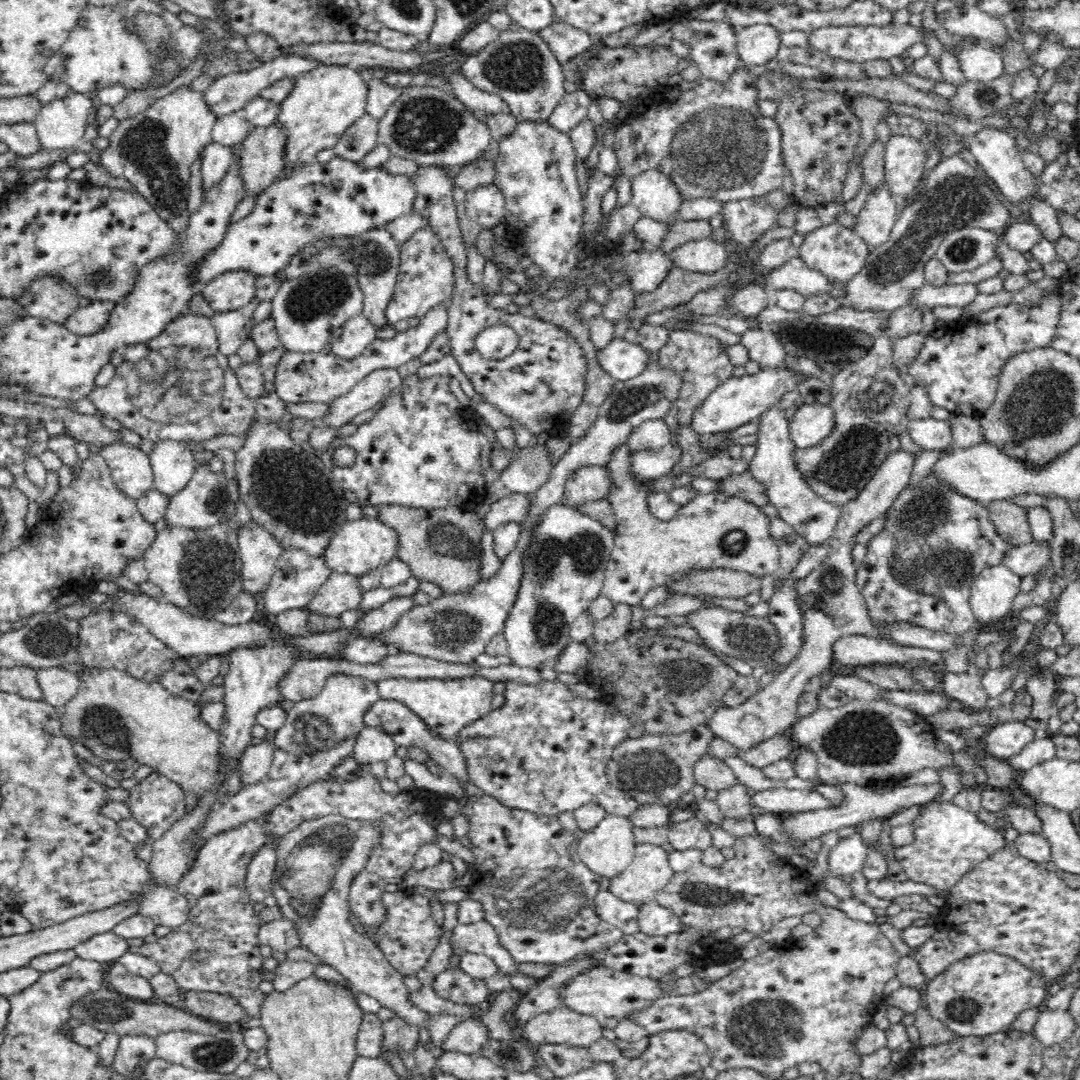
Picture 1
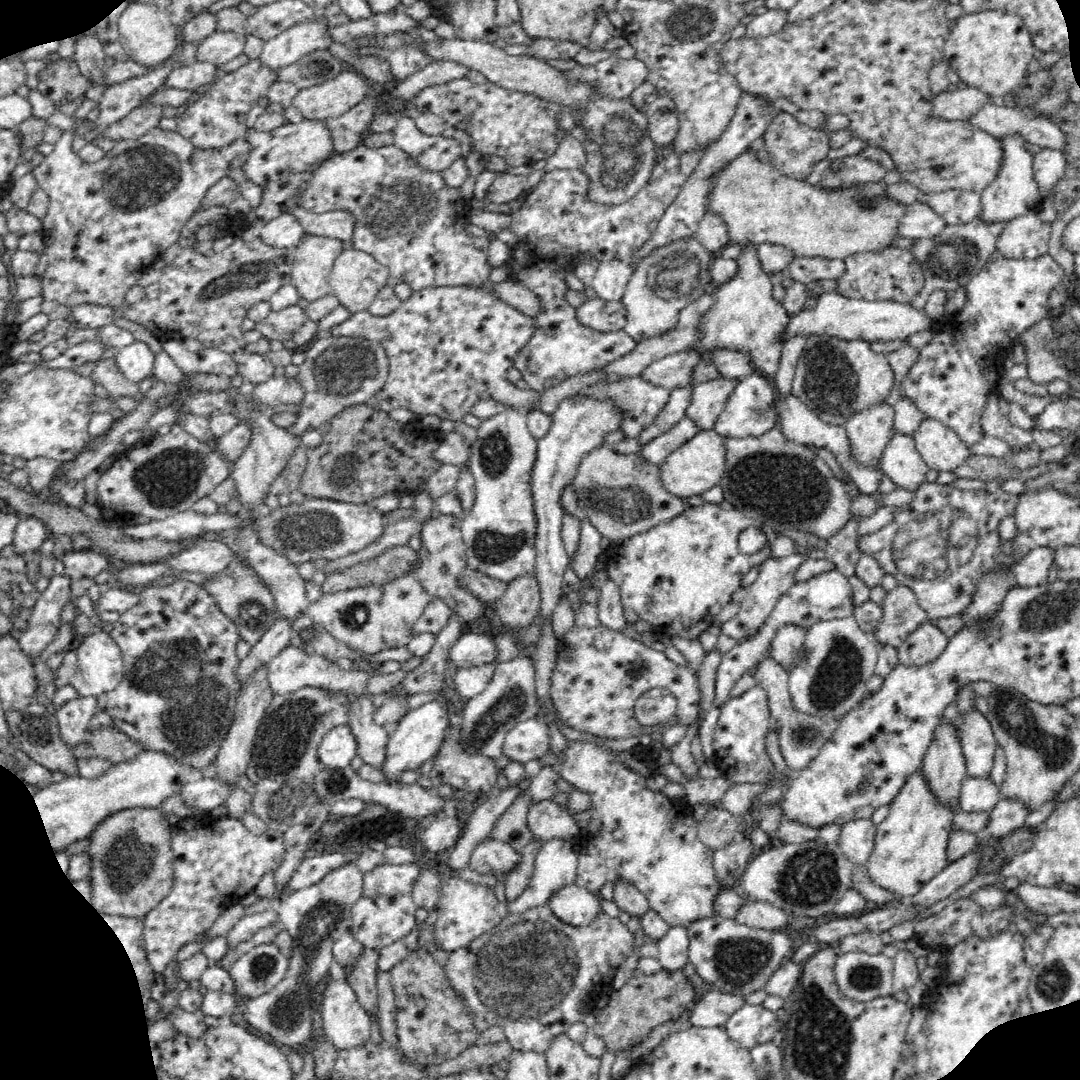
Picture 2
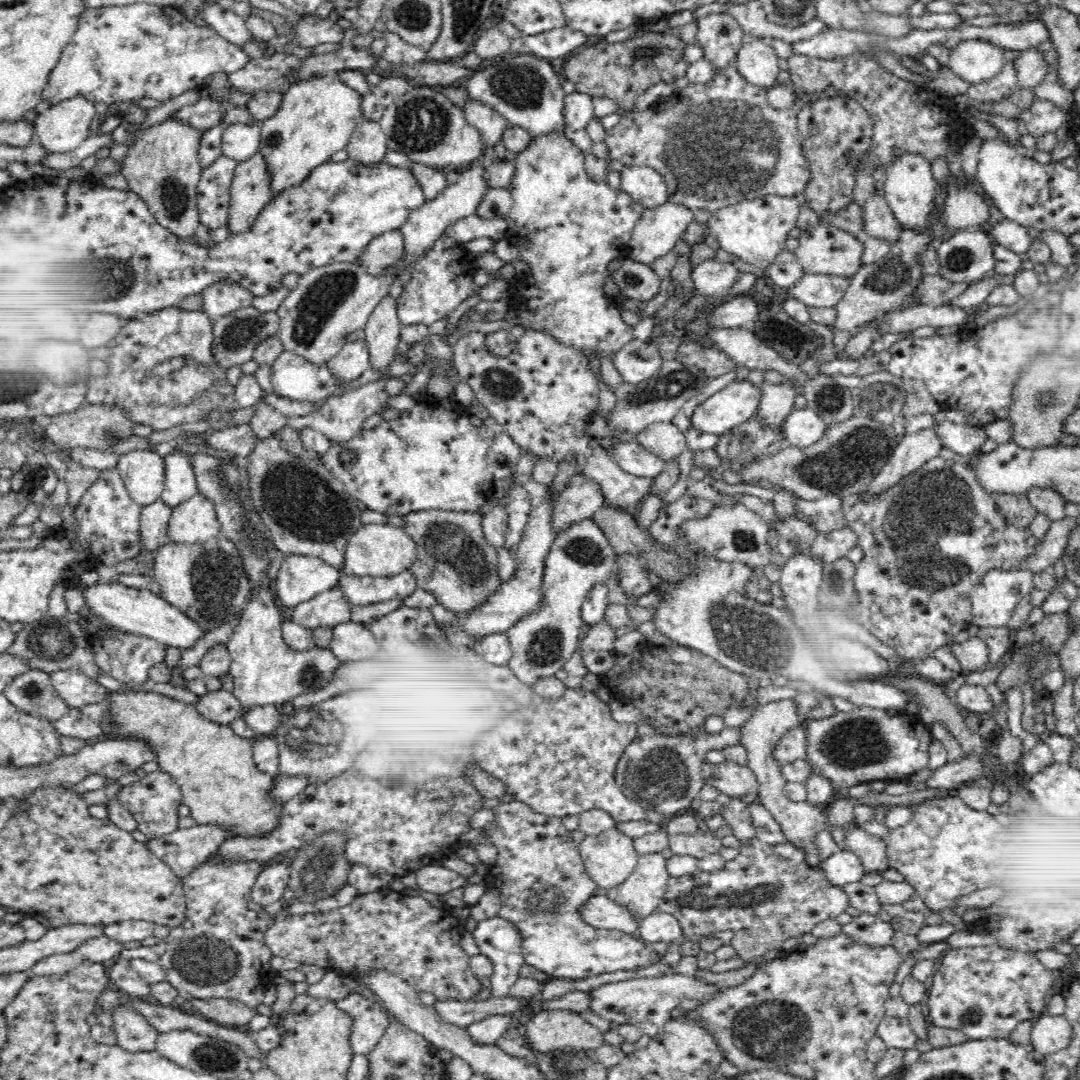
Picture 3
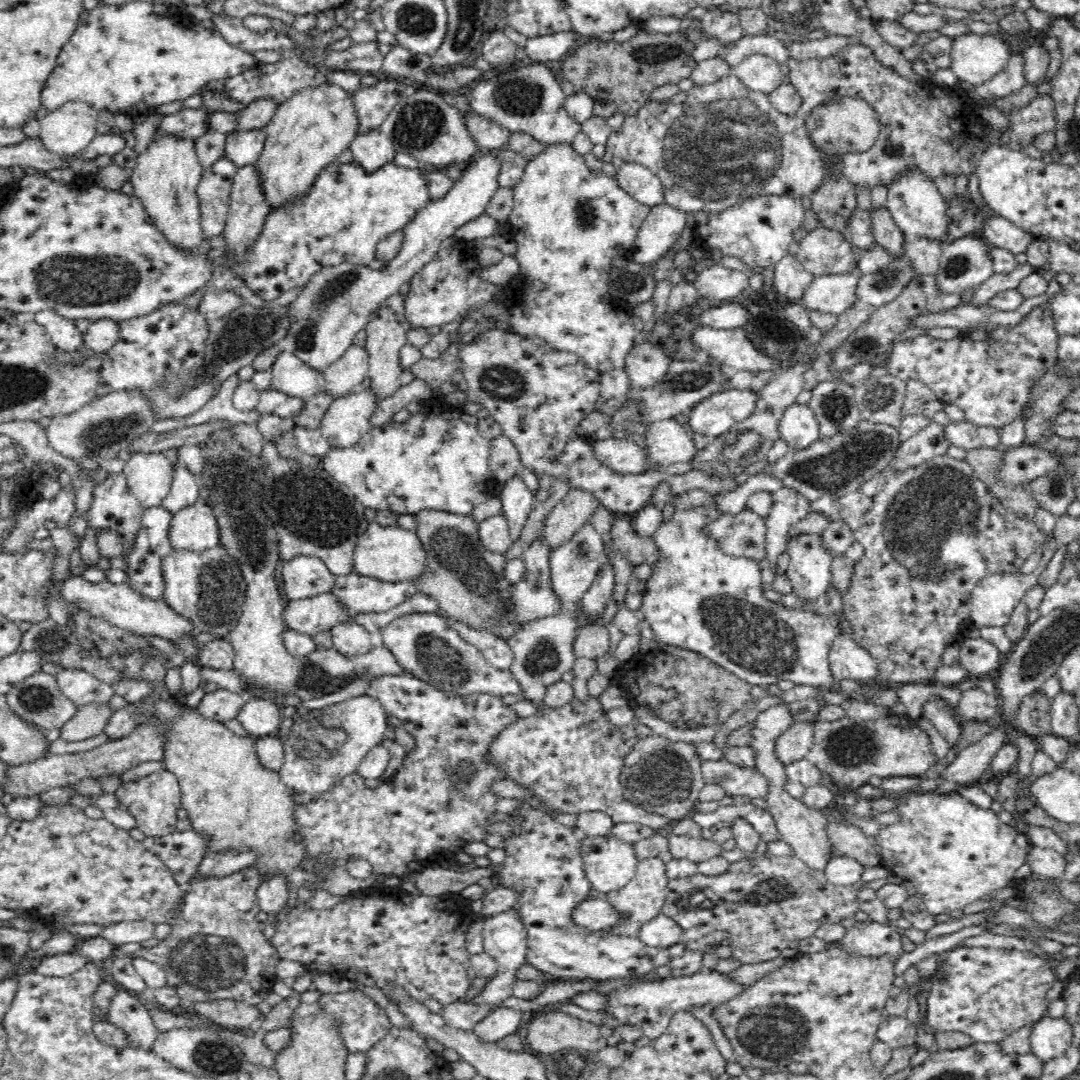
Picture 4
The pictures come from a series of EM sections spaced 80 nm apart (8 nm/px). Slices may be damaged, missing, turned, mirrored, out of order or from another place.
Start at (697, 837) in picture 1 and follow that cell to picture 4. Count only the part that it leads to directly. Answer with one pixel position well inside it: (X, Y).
(696, 850)

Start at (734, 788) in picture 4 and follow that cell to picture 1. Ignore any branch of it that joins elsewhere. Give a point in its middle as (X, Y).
(714, 774)

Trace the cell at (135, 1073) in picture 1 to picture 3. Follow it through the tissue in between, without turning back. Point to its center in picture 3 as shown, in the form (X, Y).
(133, 1032)

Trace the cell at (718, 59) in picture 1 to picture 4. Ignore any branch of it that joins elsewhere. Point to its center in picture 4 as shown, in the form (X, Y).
(724, 26)

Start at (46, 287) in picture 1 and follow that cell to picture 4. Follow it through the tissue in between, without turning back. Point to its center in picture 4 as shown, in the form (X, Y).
(65, 334)

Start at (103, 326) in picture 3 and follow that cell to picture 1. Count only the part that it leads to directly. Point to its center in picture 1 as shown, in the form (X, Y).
(87, 320)

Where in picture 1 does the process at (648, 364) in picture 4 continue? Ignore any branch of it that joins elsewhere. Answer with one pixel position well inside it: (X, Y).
(623, 361)

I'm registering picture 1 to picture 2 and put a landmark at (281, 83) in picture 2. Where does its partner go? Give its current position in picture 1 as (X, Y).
(602, 1061)

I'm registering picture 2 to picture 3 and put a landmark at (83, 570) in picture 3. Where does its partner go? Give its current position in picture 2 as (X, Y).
(950, 336)

